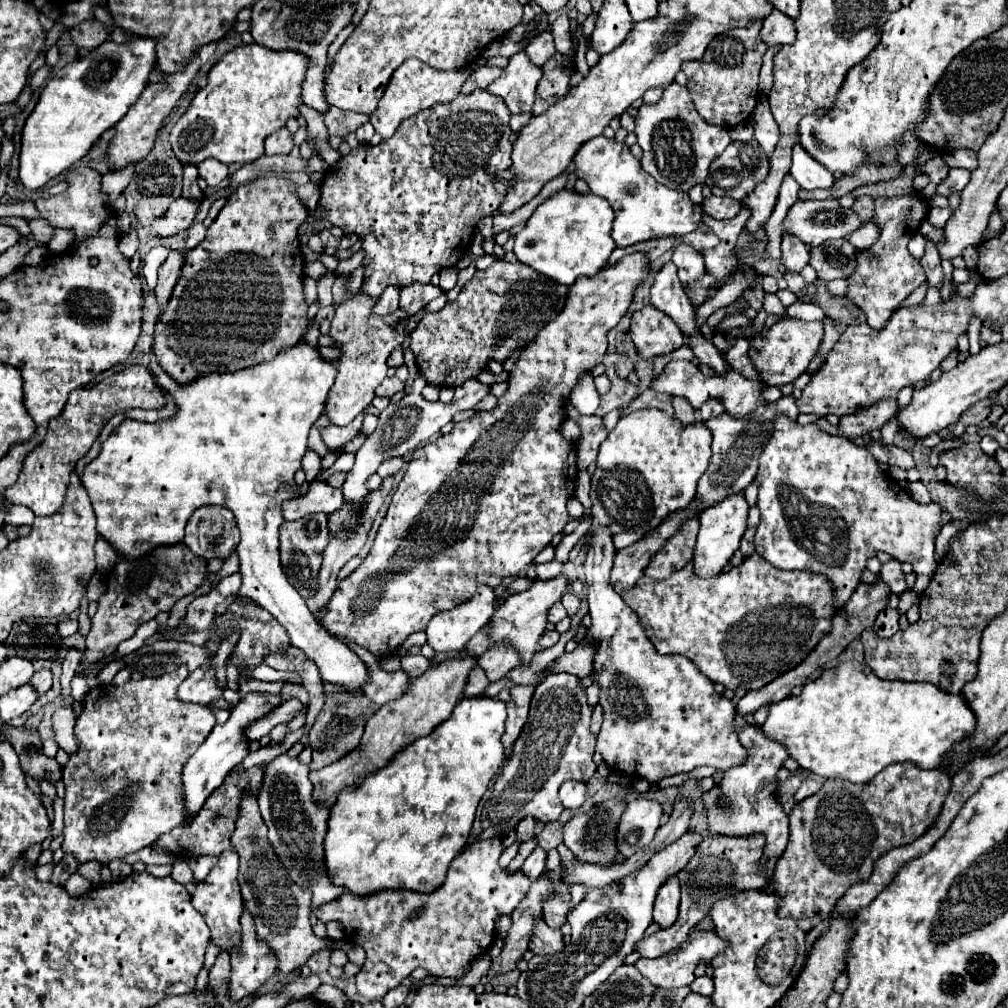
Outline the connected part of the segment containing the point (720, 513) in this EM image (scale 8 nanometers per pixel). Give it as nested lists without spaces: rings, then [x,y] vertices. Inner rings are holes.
[[[736,494],[734,498],[720,502],[720,506],[712,506],[700,514],[700,532],[696,538],[694,558],[692,558],[696,576],[710,578],[722,572],[722,568],[730,562],[732,554],[740,546],[740,538],[746,530],[746,516],[748,516],[748,506],[744,500],[744,494]]]

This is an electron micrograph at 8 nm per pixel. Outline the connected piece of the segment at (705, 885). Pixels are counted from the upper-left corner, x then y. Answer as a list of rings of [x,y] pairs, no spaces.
[[[754,834],[748,838],[732,838],[732,836],[706,836],[702,844],[696,850],[696,856],[688,862],[684,870],[680,870],[678,880],[682,888],[682,900],[680,900],[680,914],[678,920],[668,930],[658,930],[652,936],[644,936],[642,942],[638,942],[638,952],[644,958],[658,958],[672,950],[676,950],[692,932],[694,926],[698,926],[704,918],[708,918],[712,906],[720,898],[728,898],[734,892],[744,890],[764,890],[774,876],[776,860],[772,858],[766,862],[766,866],[760,866],[760,858],[764,852],[766,838],[762,834]]]

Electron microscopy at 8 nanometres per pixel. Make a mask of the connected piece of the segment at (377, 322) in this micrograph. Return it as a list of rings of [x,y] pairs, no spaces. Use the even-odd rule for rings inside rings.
[[[358,292],[348,302],[342,302],[332,318],[330,336],[334,346],[342,350],[342,356],[336,362],[336,384],[332,386],[326,402],[326,416],[334,426],[350,424],[358,414],[364,412],[366,406],[370,406],[376,386],[386,378],[386,358],[404,342],[404,324],[400,322],[406,322],[408,316],[398,310],[396,316],[374,318],[372,308],[376,300],[378,298],[368,298],[364,292]]]

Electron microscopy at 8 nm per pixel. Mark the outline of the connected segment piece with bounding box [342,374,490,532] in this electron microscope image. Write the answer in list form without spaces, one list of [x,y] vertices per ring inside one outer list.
[[[416,374],[414,380],[414,388],[412,394],[404,396],[398,404],[390,404],[386,410],[380,412],[378,416],[378,426],[372,434],[366,436],[366,442],[362,444],[362,448],[356,452],[356,460],[352,470],[346,474],[346,480],[342,484],[342,496],[344,496],[344,504],[352,506],[352,518],[348,522],[344,522],[344,530],[352,532],[354,526],[358,524],[360,516],[364,516],[366,504],[368,504],[368,494],[370,490],[366,488],[366,480],[378,470],[378,466],[394,456],[408,456],[412,450],[416,450],[420,444],[428,442],[428,438],[432,438],[434,434],[440,432],[440,428],[444,424],[448,424],[452,420],[454,414],[464,412],[474,408],[486,394],[490,394],[490,386],[482,384],[482,382],[466,382],[466,386],[458,386],[454,390],[454,400],[450,404],[442,404],[442,402],[428,402],[422,398],[420,390],[424,388],[424,380],[420,378],[420,374]]]

